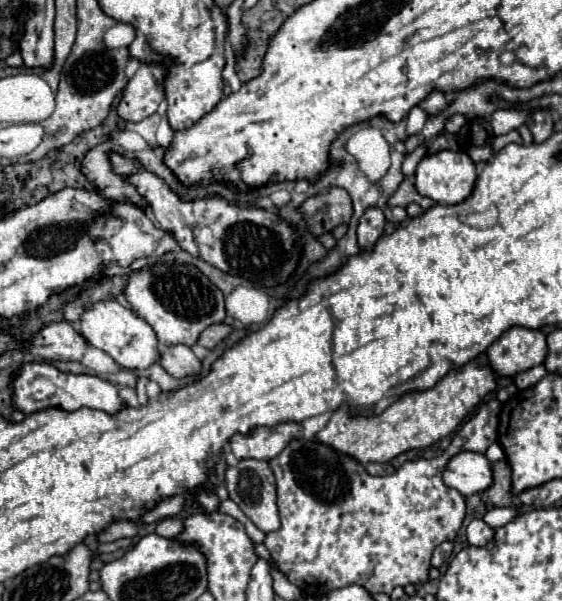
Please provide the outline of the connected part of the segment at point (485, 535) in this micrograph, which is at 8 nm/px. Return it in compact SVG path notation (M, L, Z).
M473 520L467 526L467 542L471 546L485 546L487 542L493 540L495 530L491 526L487 526L483 520Z

